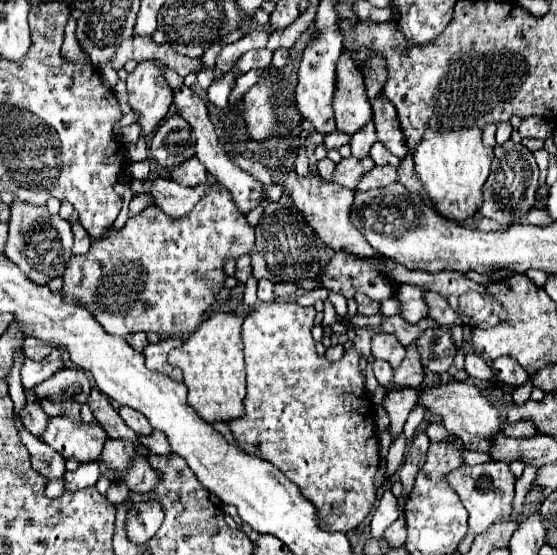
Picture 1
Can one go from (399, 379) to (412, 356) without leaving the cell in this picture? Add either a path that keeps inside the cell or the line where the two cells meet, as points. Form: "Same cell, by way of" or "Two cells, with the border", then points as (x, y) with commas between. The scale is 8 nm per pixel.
Same cell, by way of (412, 370)

